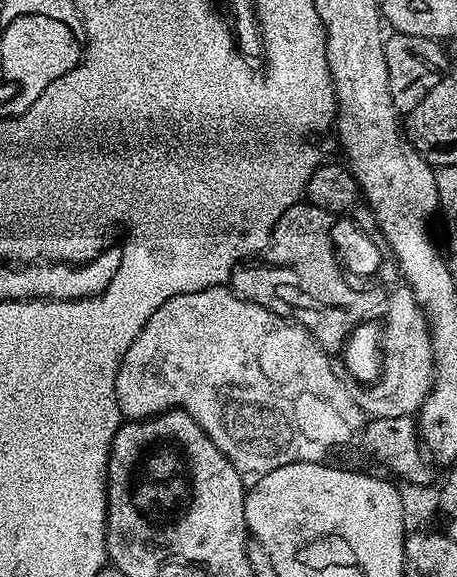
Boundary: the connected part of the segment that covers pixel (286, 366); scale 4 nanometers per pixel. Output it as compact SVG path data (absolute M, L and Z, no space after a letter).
M219 286L196 290L194 293L176 294L166 302L150 318L140 330L136 342L128 346L128 354L120 362L120 370L116 374L116 398L126 420L145 420L147 416L157 416L159 412L169 412L172 408L181 408L187 412L197 424L202 427L204 434L216 442L216 446L229 460L237 466L243 474L261 474L280 470L280 466L288 466L292 462L301 460L325 461L326 456L333 450L334 444L346 444L350 439L357 437L364 427L364 413L355 400L355 393L349 392L342 385L340 377L334 373L330 365L331 357L322 349L311 334L305 323L295 322L287 317L270 312L256 302L248 302L240 298L229 287Z

